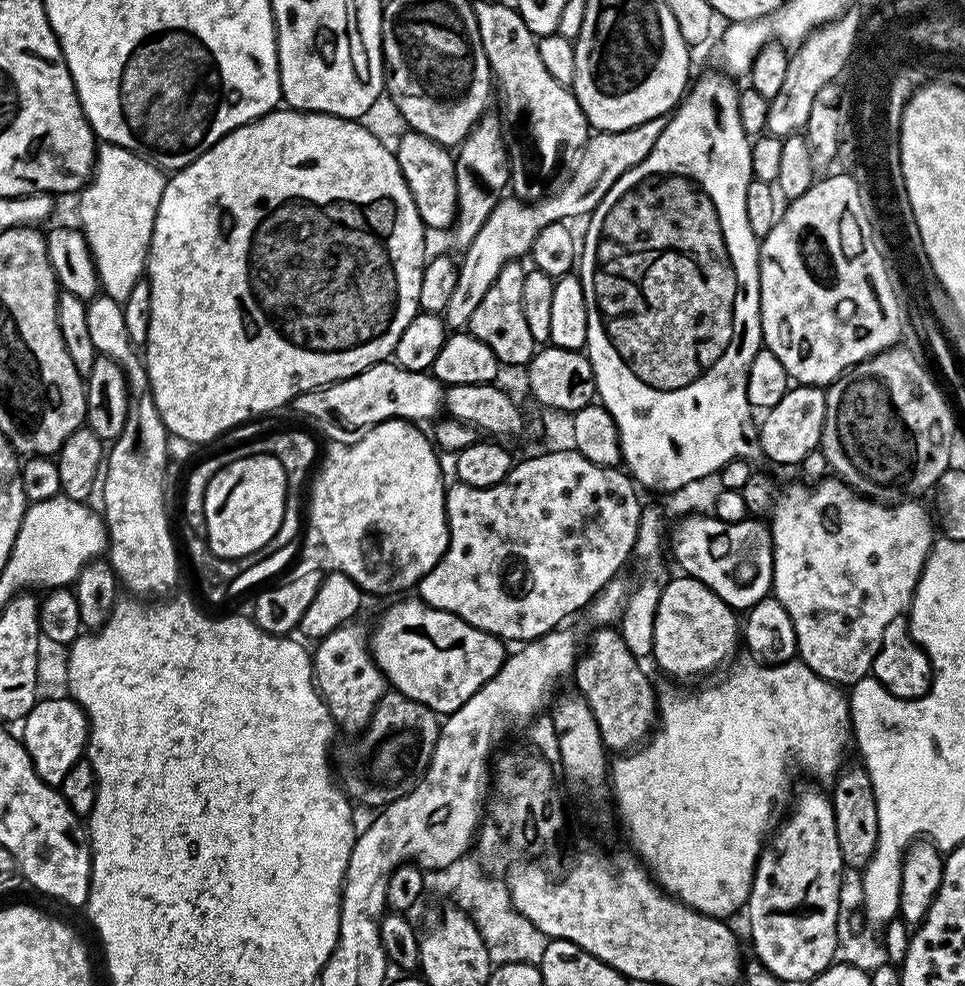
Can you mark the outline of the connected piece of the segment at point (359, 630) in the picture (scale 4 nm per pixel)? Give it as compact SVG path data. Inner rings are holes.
M360 622L343 624L338 630L322 637L315 648L311 653L312 676L316 679L316 689L330 710L333 725L339 731L341 728L344 732L352 732L348 734L363 732L378 702L390 688L372 657L369 629L364 629Z

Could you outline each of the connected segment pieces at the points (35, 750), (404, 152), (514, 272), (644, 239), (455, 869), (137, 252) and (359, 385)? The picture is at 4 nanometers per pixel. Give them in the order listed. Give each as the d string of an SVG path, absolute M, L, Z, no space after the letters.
M69 697L37 699L30 714L26 714L22 728L22 743L26 754L30 754L30 762L38 778L42 778L42 782L46 782L51 788L59 788L62 778L70 774L70 766L74 766L74 762L82 759L88 747L86 714L80 709L79 704Z
M405 131L405 136L394 144L396 161L402 170L402 178L406 178L406 186L410 186L410 194L414 198L414 206L418 206L418 214L422 218L425 229L451 229L456 221L456 161L453 153L443 144L435 144L426 134Z
M520 262L505 265L498 278L494 278L494 286L486 290L486 298L478 302L478 310L470 314L470 322L466 326L467 331L471 332L474 338L478 338L478 342L486 342L486 346L494 350L494 354L504 366L527 366L538 351L534 334L530 334L526 323L526 314L522 314L522 282L526 271L525 265L522 265Z
M715 71L710 73L709 76L702 77L697 84L695 81L691 85L687 96L680 101L678 107L671 113L665 129L662 130L661 137L654 143L654 148L650 150L650 154L642 162L638 162L630 170L626 170L622 174L622 178L618 178L612 183L610 190L600 199L600 205L587 217L588 233L582 236L582 247L578 252L578 275L582 282L582 290L586 294L586 310L588 311L586 355L588 361L592 363L592 369L594 370L594 382L596 383L596 394L599 403L603 404L604 409L614 418L616 429L620 435L622 464L628 475L636 481L641 489L653 488L654 491L660 492L659 494L676 491L679 487L686 485L686 482L692 482L695 479L719 473L720 469L725 468L731 460L747 460L752 462L755 461L755 456L759 457L761 455L760 433L754 420L752 424L754 409L750 406L748 395L746 394L746 382L750 374L750 362L754 362L754 354L758 354L762 347L762 337L760 335L760 245L758 237L754 234L754 230L750 230L750 221L746 219L746 186L750 186L750 182L754 178L752 175L752 163L750 162L752 140L746 134L746 130L742 130L742 118L738 118L738 98L740 94L737 85L732 85L732 82L734 82L733 77L725 74L723 71Z
M471 855L463 856L441 870L425 871L424 888L427 893L452 898L451 903L468 913L482 940L493 965L539 965L548 945L548 936L542 934L528 918L512 904L509 885L488 876Z
M101 143L99 145L92 175L78 196L80 199L78 228L83 232L92 251L103 295L122 302L145 275L150 238L154 234L154 218L158 214L158 202L162 202L165 179L165 173L157 165L139 156L137 152L131 152L117 144Z
M381 362L345 380L298 394L290 408L300 416L317 420L328 432L340 432L343 428L367 430L387 420L435 421L441 415L444 396L440 381L428 372L406 370L395 362Z

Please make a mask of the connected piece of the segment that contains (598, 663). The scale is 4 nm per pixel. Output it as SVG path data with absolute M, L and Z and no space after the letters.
M600 626L595 631L588 644L588 653L577 659L575 691L590 706L605 749L624 754L645 743L657 727L658 692L652 689L652 680L644 673L644 664L630 652L615 627Z

